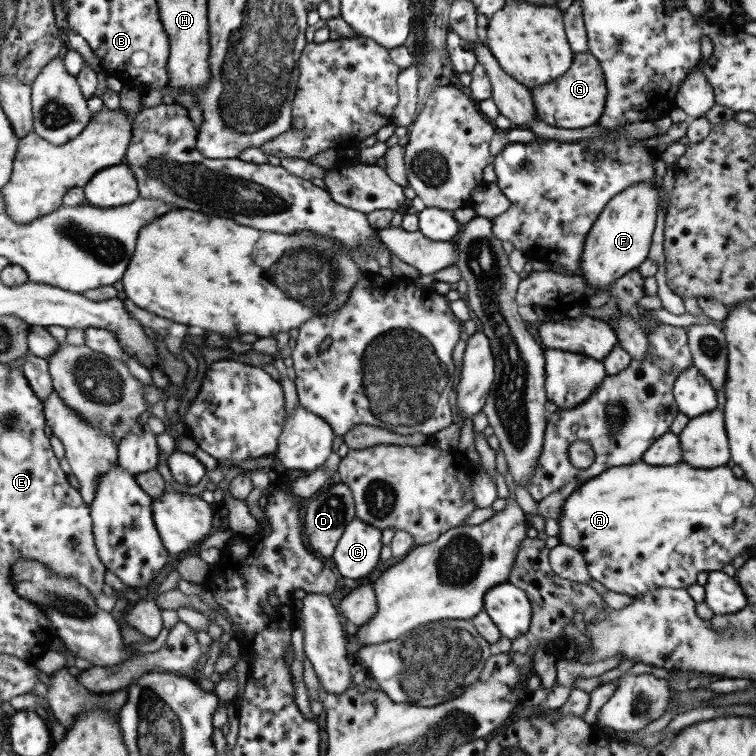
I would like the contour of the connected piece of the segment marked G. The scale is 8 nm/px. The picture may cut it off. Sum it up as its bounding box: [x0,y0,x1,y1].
[531,52,607,128]

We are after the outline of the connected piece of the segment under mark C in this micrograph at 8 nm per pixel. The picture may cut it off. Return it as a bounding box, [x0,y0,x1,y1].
[331,518,381,580]

